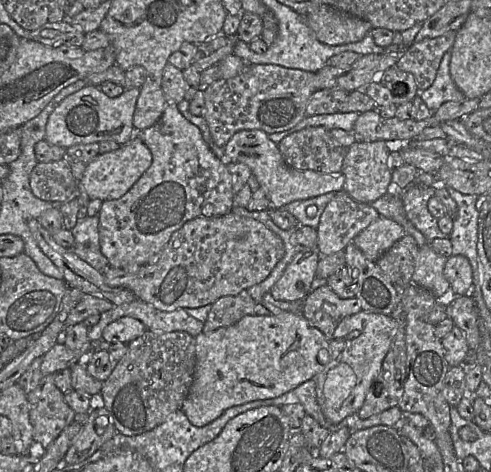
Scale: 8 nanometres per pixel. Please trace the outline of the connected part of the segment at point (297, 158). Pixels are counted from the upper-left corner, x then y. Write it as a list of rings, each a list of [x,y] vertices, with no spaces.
[[[306,127],[278,143],[286,164],[295,170],[341,173],[346,147],[335,141],[325,127]]]

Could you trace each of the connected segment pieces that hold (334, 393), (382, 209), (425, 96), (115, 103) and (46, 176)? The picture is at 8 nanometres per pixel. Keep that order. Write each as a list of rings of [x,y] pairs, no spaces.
[[[339,363],[327,374],[323,393],[326,404],[334,409],[341,406],[355,386],[356,375],[346,363]]]
[[[393,183],[389,186],[388,193],[381,198],[377,199],[376,201],[370,203],[370,205],[378,212],[379,216],[383,216],[385,218],[391,219],[398,223],[403,230],[405,231],[405,234],[411,235],[419,248],[424,246],[428,243],[427,239],[419,232],[417,229],[414,228],[414,226],[411,224],[411,222],[407,219],[405,210],[399,195],[398,191],[402,191],[403,189],[398,189],[397,186]]]
[[[451,51],[445,52],[441,59],[433,84],[424,91],[419,91],[423,102],[431,115],[446,102],[463,102],[465,95],[456,87],[450,75]]]
[[[87,85],[55,106],[46,124],[45,141],[65,149],[109,140],[124,145],[138,133],[133,126],[133,115],[139,94],[140,88],[133,87],[110,98],[99,87]]]
[[[65,159],[38,162],[30,175],[30,187],[37,198],[56,205],[79,195],[79,183]]]

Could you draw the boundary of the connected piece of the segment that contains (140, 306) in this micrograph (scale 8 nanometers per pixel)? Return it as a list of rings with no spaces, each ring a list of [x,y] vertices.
[[[135,299],[130,303],[114,306],[109,311],[100,314],[99,322],[89,329],[89,340],[102,340],[102,334],[106,326],[121,317],[138,319],[147,330],[153,332],[183,331],[194,337],[200,334],[204,327],[204,322],[189,315],[184,308],[163,311],[140,299]]]

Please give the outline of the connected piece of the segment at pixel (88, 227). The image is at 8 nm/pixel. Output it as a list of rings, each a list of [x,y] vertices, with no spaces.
[[[86,216],[79,219],[71,230],[75,239],[75,245],[69,248],[83,261],[90,264],[96,270],[104,271],[109,265],[108,259],[102,254],[99,239],[99,216]]]

